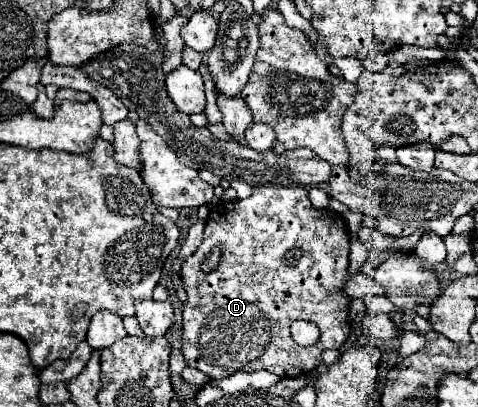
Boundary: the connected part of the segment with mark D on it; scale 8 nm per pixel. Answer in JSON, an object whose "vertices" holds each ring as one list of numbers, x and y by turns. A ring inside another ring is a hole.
{"vertices":[[256,185,248,199,234,199,216,205,206,219,202,245,182,265,184,289,188,293,182,335,182,355,186,363,200,369,210,379,222,379,234,371,254,369,266,369,282,377,302,377,312,373,322,363,322,351,340,349,350,335,350,325,346,323,350,299,340,291,348,275,348,255,350,239,344,219,332,209,312,207,306,187],[218,243,224,245,222,261,216,271,204,273,200,265],[294,247,302,249,302,257,294,265,288,265,286,253],[298,319,312,321,320,329,318,343,300,347,292,339,290,325]]}

